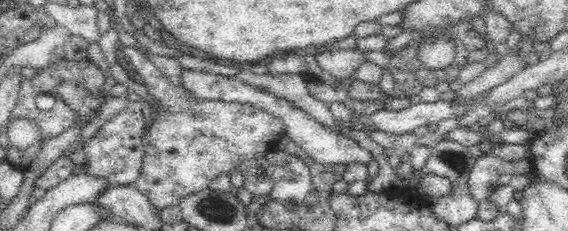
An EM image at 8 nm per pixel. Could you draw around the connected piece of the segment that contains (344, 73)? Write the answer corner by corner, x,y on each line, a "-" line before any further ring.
355,48
332,49
322,53
317,51
313,56
318,67
322,67
324,71
328,71
340,79
350,77
354,70
366,60

